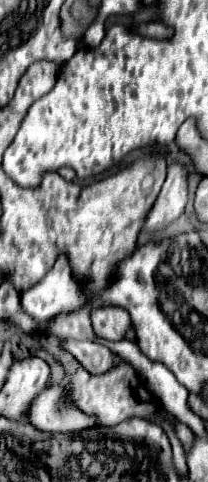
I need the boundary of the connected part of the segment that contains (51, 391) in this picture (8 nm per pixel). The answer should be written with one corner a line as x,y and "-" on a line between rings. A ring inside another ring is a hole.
48,385
28,407
26,419
40,431
82,431
100,427
100,419
80,411
66,399
66,391
62,385

